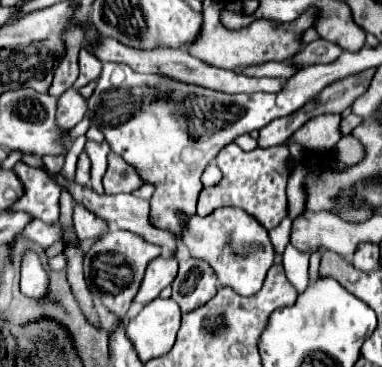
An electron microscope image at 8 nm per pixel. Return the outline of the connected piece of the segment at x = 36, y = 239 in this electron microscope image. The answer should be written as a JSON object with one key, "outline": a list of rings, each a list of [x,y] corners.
{"outline":[[[33,220],[19,236],[29,238],[33,244],[37,244],[37,248],[45,250],[63,238],[63,226],[59,220],[55,224],[43,224],[43,220]]]}

